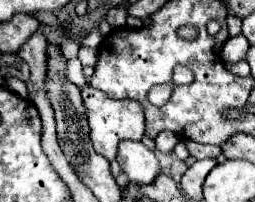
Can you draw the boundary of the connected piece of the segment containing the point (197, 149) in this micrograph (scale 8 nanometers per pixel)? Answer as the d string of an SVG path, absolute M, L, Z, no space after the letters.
M187 142L187 148L189 148L189 154L197 160L201 158L217 158L221 154L221 148L219 146L205 146L205 144L199 144L199 142Z

